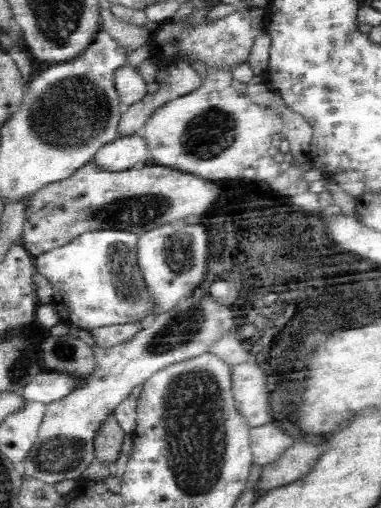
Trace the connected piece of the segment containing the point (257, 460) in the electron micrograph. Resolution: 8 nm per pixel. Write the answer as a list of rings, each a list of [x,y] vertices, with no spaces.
[[[263,424],[249,428],[250,450],[254,464],[268,465],[275,462],[296,441],[277,425]]]

